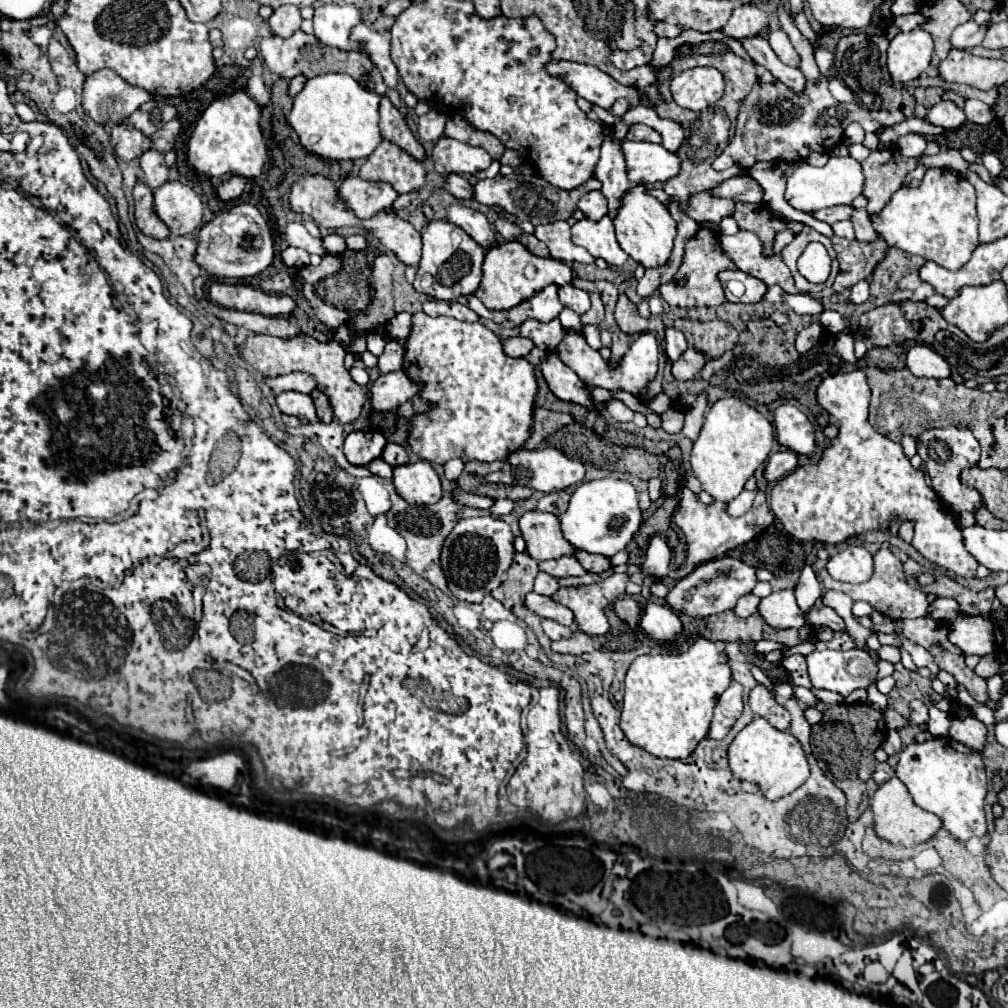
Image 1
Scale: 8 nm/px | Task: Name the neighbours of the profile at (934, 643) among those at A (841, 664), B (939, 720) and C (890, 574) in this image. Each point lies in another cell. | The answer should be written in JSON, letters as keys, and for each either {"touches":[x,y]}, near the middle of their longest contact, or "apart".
{"A":"apart","B":"apart","C":{"touches":[915,618]}}

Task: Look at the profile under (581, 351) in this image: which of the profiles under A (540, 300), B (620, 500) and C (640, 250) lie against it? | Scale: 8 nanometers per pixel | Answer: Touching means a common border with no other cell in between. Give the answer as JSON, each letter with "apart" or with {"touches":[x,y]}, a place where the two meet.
{"A":"apart","B":"apart","C":"apart"}

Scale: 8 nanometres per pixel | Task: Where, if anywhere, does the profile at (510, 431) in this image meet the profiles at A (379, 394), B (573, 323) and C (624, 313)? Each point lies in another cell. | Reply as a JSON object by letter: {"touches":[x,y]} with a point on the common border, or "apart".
{"A":{"touches":[414,380]},"B":"apart","C":"apart"}

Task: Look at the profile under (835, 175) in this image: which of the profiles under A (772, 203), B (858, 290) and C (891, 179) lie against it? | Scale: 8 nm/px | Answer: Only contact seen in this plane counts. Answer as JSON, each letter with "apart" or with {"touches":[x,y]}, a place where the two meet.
{"A":{"touches":[788,202]},"B":"apart","C":{"touches":[864,178]}}

